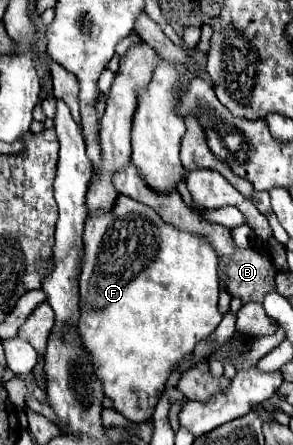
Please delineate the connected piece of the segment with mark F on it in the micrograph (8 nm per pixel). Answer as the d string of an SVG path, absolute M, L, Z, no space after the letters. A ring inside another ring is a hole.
M120 195L110 211L96 213L86 221L84 253L80 321L76 329L80 329L80 339L96 365L104 395L114 403L114 411L132 423L150 421L172 369L222 321L218 311L218 255L204 237L174 229L152 207L136 203L126 195Z

